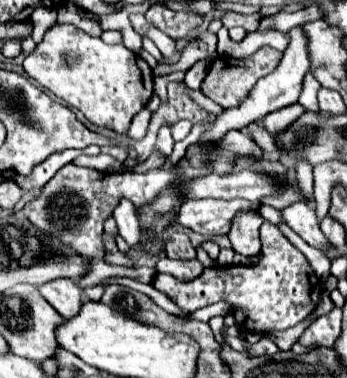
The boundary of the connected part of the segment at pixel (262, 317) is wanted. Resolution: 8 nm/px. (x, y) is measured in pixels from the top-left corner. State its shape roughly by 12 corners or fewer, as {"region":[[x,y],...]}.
{"region":[[277,225],[251,267],[159,273],[181,309],[229,301],[243,333],[283,331],[317,305],[321,281]]}

